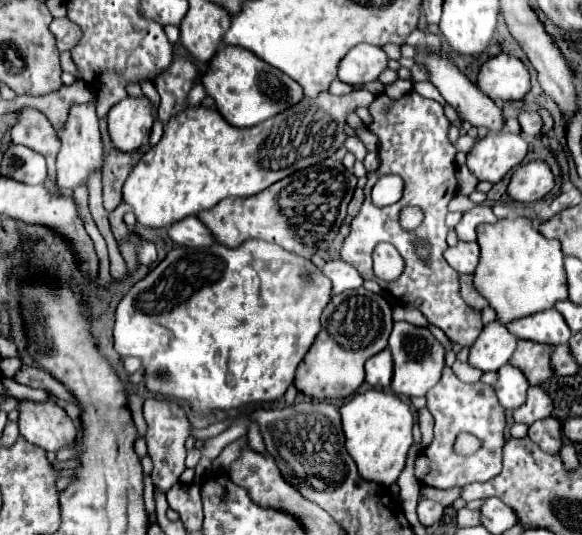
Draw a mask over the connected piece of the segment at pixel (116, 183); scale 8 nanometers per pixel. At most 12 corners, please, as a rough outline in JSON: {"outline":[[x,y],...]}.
{"outline":[[106,118],[104,138],[104,208],[122,202],[122,186],[142,158],[142,150],[114,148]]}

